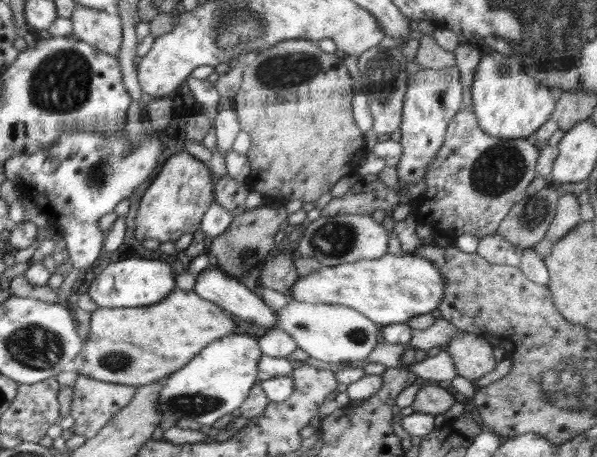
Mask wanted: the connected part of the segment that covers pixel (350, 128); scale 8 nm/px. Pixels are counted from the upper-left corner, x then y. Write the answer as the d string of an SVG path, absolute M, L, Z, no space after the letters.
M296 39L282 41L259 52L257 58L244 68L233 108L240 128L251 137L246 155L252 170L243 183L249 192L257 191L266 200L301 199L311 203L329 192L341 177L357 172L370 151L363 140L364 132L353 119L351 103L357 84L343 60L334 53L321 50L317 41Z

